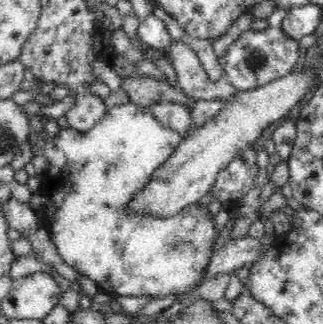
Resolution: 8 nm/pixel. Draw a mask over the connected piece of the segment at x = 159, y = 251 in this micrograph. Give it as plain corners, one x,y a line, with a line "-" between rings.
131,102
116,104
110,107
103,116
103,119
89,131
81,132
75,131
72,128
61,132
56,140
47,143
41,143
43,155
49,159
50,169
43,175
43,185
39,190
48,197
49,202
44,204
42,213
44,215
43,221
46,229
49,232
51,239
53,239
57,251
60,253
61,258
67,265
70,265
74,269
80,271
80,273
87,275
91,279
96,281
96,285
99,290
103,292
105,297
109,295
117,296
140,296
140,295
151,295
154,297
162,298
170,294
183,294
190,293
192,289
200,285
200,275
208,264
209,258
213,251
217,249
220,242
215,238
215,229
213,228
213,218
209,219
205,216
205,210
197,208
196,204
187,206
182,213
173,217
153,217
151,215
126,215
124,213
124,205
128,202
133,192
136,192
139,188
142,188
151,174
157,167
161,167
163,161
167,161
167,157
171,156
171,153
175,151
176,145
183,139
176,131
171,131
166,127
163,127
159,123
154,115
147,107
137,105

